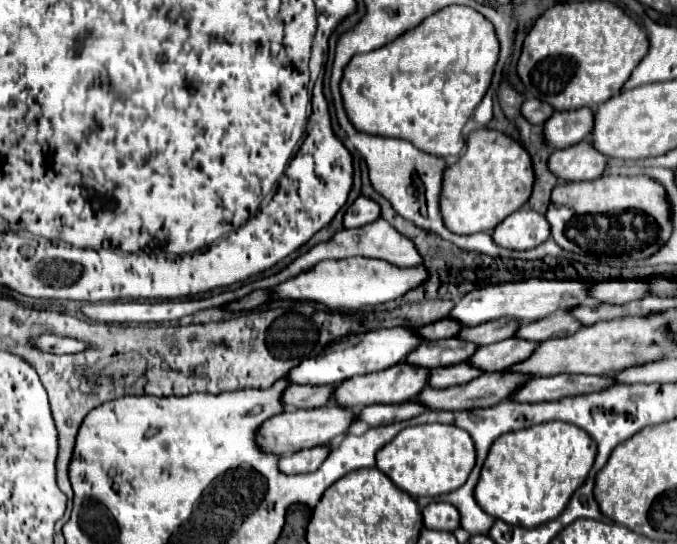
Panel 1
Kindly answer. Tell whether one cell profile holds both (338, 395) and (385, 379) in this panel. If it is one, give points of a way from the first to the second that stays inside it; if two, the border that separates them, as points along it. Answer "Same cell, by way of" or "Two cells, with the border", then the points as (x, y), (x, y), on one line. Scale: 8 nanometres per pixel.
Same cell, by way of (363, 393)

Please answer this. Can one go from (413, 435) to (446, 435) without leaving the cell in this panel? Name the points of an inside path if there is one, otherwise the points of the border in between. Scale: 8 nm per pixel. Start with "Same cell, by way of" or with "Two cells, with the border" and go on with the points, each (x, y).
Same cell, by way of (432, 440)

